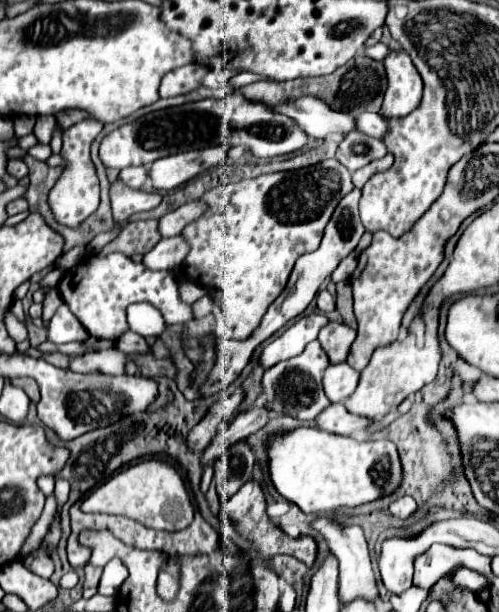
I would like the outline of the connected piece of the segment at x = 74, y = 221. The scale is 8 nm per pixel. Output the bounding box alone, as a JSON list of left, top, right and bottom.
[48,119,100,227]

